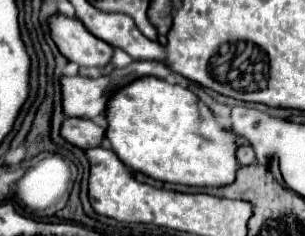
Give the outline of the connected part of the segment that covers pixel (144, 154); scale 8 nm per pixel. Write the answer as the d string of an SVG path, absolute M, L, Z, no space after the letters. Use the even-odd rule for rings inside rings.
M142 77L140 81L132 81L126 89L120 89L110 97L108 103L108 135L106 139L112 145L112 151L118 159L134 171L140 171L148 177L168 183L192 185L192 187L220 187L232 185L236 179L238 159L236 159L236 145L244 145L246 139L232 137L228 129L224 129L214 113L202 103L190 89L166 83L164 79L156 77Z

